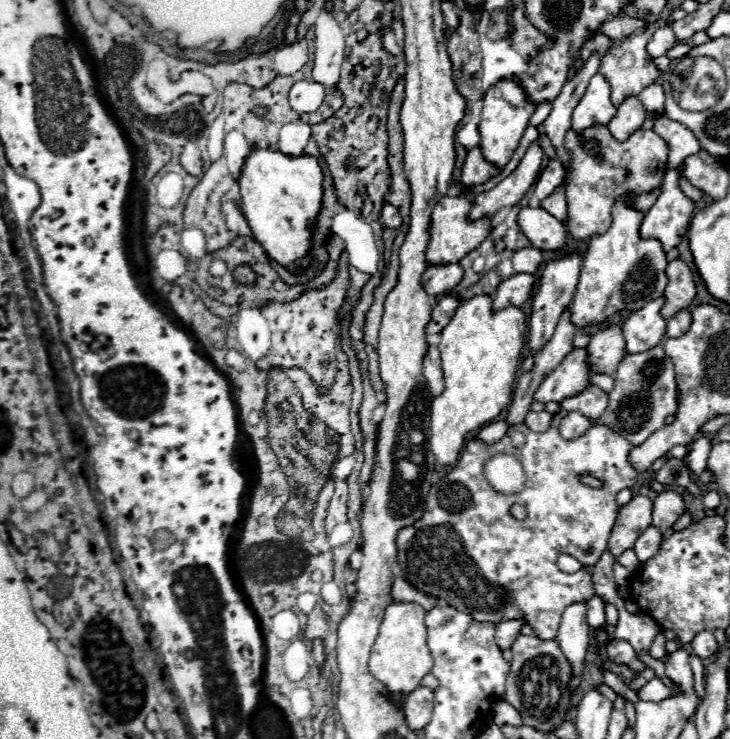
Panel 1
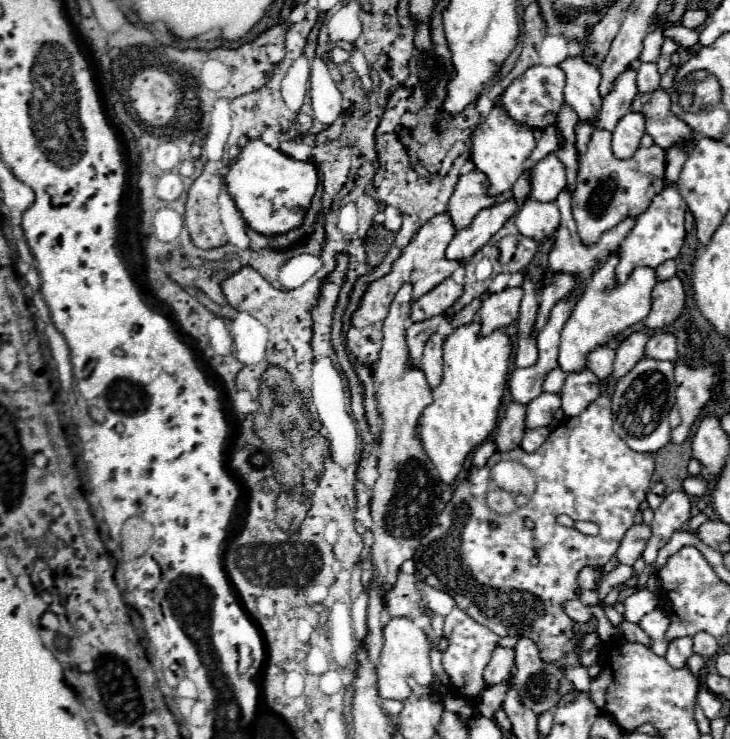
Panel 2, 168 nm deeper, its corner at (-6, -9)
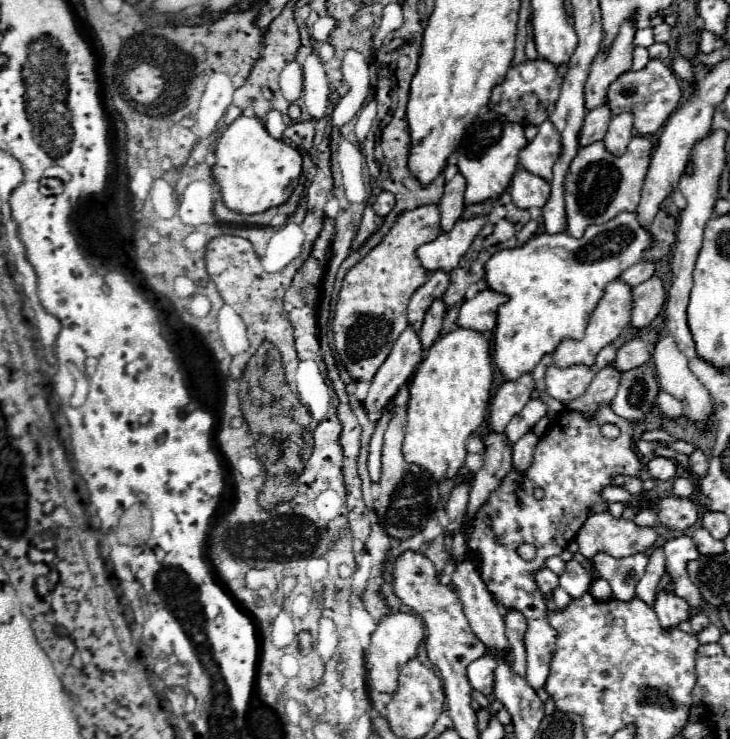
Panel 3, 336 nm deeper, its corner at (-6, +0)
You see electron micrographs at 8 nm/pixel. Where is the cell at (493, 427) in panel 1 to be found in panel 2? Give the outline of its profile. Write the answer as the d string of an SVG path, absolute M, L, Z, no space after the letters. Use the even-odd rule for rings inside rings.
M486 440L486 442L484 442L484 444L474 452L474 460L472 460L472 462L478 464L478 466L484 466L484 464L488 462L488 458L490 458L496 450L498 450L496 444L494 444L492 440Z

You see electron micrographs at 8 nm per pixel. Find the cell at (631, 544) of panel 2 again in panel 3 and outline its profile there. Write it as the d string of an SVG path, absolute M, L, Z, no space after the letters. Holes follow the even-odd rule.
M592 513L574 541L584 557L602 549L612 557L628 557L648 551L656 537L658 535L652 527L638 527L632 521L616 519L610 513Z

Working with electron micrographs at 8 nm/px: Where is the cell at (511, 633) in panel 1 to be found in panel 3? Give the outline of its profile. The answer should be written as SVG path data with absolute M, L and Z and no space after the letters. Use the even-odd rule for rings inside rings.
M484 655L482 659L476 659L468 667L468 683L474 691L480 691L482 695L492 695L494 687L494 659L490 655Z

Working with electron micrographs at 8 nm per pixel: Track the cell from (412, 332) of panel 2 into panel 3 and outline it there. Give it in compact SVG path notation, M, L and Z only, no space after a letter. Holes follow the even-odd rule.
M406 327L406 331L394 343L392 353L388 355L388 359L384 361L384 365L378 369L378 373L370 383L368 395L362 401L366 415L382 411L390 403L390 399L398 393L398 389L416 371L420 359L422 359L420 337L418 333L412 331L412 327Z

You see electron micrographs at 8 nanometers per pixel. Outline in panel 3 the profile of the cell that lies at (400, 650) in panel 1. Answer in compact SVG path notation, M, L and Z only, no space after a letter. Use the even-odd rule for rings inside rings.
M394 613L394 615L386 615L380 619L376 631L372 633L370 639L370 647L364 653L364 661L366 661L366 681L370 685L370 689L374 691L382 691L382 693L394 693L398 687L398 671L402 669L402 665L416 657L416 647L422 641L422 621L412 615L412 613Z

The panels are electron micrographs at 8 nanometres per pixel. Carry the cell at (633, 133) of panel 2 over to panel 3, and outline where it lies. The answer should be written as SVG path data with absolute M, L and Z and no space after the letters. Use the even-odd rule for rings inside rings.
M622 113L622 115L616 115L610 119L610 125L608 125L608 131L604 135L604 147L614 155L624 155L626 151L626 145L630 143L634 131L632 131L632 119L630 115Z

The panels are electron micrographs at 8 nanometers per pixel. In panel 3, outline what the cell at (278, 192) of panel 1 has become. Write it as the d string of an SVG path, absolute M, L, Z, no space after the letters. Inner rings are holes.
M246 115L236 117L222 131L220 139L216 141L214 155L216 155L216 163L212 167L212 177L220 187L222 201L226 203L226 207L230 207L230 209L234 209L238 213L244 213L244 215L262 213L262 211L266 211L270 207L276 207L276 205L284 203L292 195L292 191L294 191L294 187L298 183L298 177L302 173L302 155L294 147L270 137L270 133L264 129L264 125L260 123L258 117L246 117Z

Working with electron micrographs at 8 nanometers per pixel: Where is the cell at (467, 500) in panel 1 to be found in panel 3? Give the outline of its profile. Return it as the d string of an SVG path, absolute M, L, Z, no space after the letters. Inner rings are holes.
M602 407L602 411L598 411L598 419L592 421L588 421L584 415L578 415L578 411L564 411L560 415L560 425L552 423L546 435L540 439L534 451L534 465L526 473L524 491L516 489L516 475L510 471L482 507L482 511L478 511L472 539L466 539L464 531L460 531L450 541L450 549L456 561L462 561L466 551L478 551L482 555L482 579L486 579L488 591L500 599L504 607L514 607L526 617L526 681L534 691L546 683L546 675L550 671L550 651L554 651L556 639L554 629L550 623L546 623L548 607L544 595L534 583L534 571L544 567L544 559L560 555L566 549L568 541L576 537L578 529L590 513L604 511L600 491L604 485L612 483L612 475L626 473L636 477L640 469L640 459L634 453L632 427L628 421L614 415L610 407ZM604 423L616 425L620 435L614 439L604 437L600 431ZM534 489L542 489L544 497L536 499L532 495ZM486 519L490 519L490 523L486 523ZM522 543L536 547L536 557L532 561L524 561L516 553Z

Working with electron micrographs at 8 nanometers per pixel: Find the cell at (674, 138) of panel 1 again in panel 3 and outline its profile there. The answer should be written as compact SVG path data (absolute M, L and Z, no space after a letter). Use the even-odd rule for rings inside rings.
M660 59L648 61L648 65L640 71L622 73L614 83L608 85L608 93L606 93L606 103L610 107L610 113L612 115L620 115L622 111L632 113L634 129L642 137L656 133L666 123L670 113L678 107L678 101L680 101L678 81L674 73Z

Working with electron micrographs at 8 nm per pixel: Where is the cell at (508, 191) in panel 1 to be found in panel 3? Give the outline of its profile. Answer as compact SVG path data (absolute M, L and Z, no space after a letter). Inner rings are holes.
M474 217L468 221L458 221L452 231L440 233L434 241L422 245L416 255L422 263L422 267L430 273L434 271L452 271L468 247L472 245L478 231L484 227L484 217Z

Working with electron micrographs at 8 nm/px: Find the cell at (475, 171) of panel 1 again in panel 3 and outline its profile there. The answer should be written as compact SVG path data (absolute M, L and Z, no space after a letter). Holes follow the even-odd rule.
M456 175L444 187L444 195L438 203L438 209L440 209L440 229L446 233L452 231L454 223L460 219L464 211L464 189L466 189L466 181L462 179L462 175Z

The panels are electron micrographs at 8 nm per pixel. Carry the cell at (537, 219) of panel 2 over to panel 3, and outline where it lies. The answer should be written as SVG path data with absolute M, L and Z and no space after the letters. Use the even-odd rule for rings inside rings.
M520 167L518 173L512 177L510 195L512 195L512 201L522 209L544 207L546 195L550 195L550 185L542 177Z

